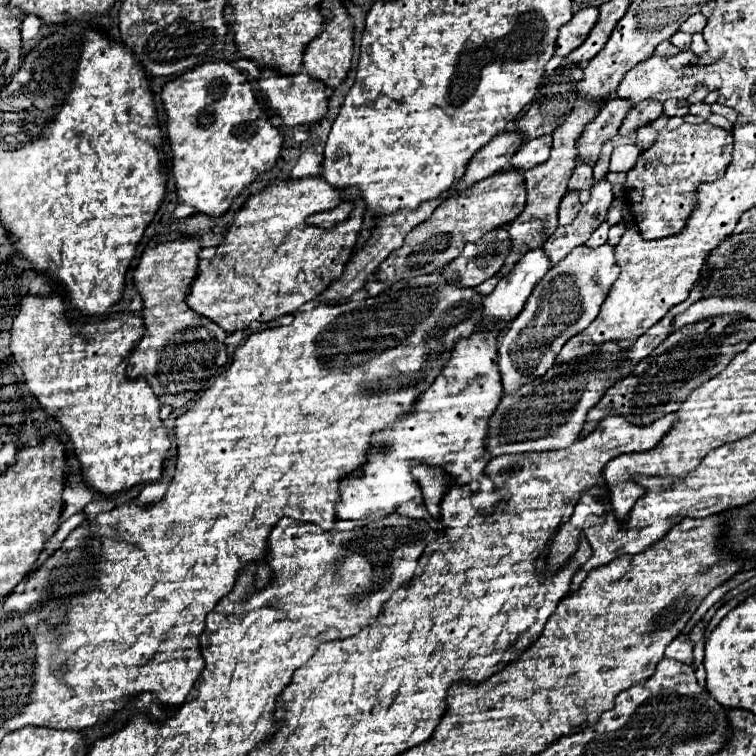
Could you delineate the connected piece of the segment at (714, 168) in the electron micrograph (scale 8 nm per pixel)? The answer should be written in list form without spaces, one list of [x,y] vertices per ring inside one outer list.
[[[703,122],[701,126],[683,124],[679,130],[663,128],[657,134],[657,140],[653,142],[653,146],[639,154],[637,164],[627,172],[627,182],[623,186],[627,208],[633,214],[633,220],[639,226],[641,236],[645,240],[655,240],[655,238],[665,238],[665,236],[677,234],[677,230],[683,228],[685,218],[689,216],[689,212],[693,208],[693,202],[695,202],[693,194],[695,194],[697,184],[705,182],[705,180],[717,180],[731,162],[731,150],[733,150],[731,132],[711,126],[707,122]]]

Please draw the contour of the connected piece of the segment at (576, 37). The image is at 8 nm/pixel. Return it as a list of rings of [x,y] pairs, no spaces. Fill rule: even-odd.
[[[583,6],[581,10],[577,10],[573,14],[573,18],[559,30],[555,54],[567,56],[575,48],[579,48],[585,42],[585,38],[589,36],[597,18],[599,18],[599,8],[597,6]]]

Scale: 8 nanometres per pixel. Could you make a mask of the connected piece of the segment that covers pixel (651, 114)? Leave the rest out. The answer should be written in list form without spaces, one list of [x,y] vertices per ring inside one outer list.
[[[643,100],[639,104],[635,104],[629,114],[625,116],[621,128],[619,128],[619,134],[625,136],[625,134],[631,134],[633,130],[645,126],[647,122],[659,118],[663,114],[663,104],[659,100]]]

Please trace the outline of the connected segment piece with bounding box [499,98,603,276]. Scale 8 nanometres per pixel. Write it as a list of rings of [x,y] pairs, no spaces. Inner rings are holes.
[[[577,98],[571,114],[553,132],[553,146],[551,146],[549,160],[543,164],[537,164],[531,170],[525,170],[527,204],[525,204],[525,210],[509,224],[509,236],[513,242],[513,250],[511,250],[509,258],[505,260],[505,266],[499,272],[499,276],[505,276],[507,272],[511,272],[513,264],[521,258],[521,254],[525,254],[527,250],[543,246],[545,238],[549,238],[549,234],[553,234],[553,230],[557,228],[557,208],[561,202],[561,194],[565,194],[569,174],[573,172],[573,166],[577,162],[577,140],[581,138],[585,126],[589,122],[593,122],[593,118],[599,114],[601,108],[603,108],[601,102],[593,102],[589,98]]]

